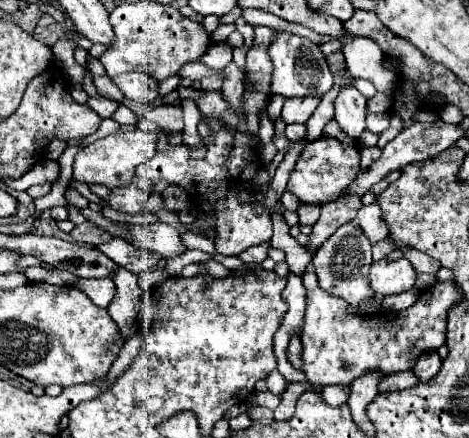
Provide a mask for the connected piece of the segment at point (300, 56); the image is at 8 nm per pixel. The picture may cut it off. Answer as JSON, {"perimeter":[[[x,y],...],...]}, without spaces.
{"perimeter":[[[276,33],[274,45],[270,47],[270,59],[274,63],[274,77],[272,77],[272,91],[282,95],[284,99],[290,97],[320,97],[332,87],[332,73],[328,71],[326,57],[322,55],[320,47],[308,43],[308,39],[300,39],[290,33]]]}

